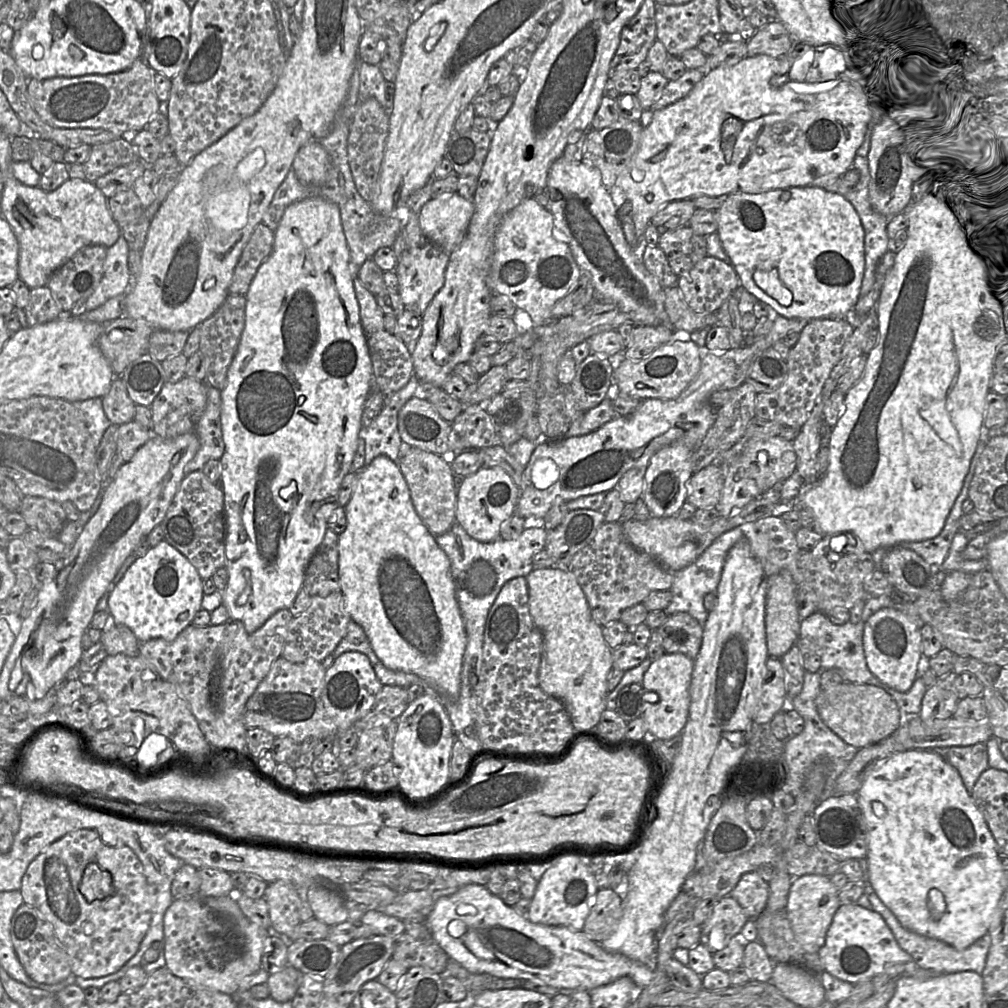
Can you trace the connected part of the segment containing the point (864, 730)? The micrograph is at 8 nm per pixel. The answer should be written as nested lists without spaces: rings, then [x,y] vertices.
[[[842,682],[821,690],[816,708],[824,723],[844,742],[857,749],[886,739],[904,722],[895,700],[883,689],[872,685]]]

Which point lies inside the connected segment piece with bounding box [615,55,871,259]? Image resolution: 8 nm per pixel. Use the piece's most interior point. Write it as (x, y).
(734, 132)

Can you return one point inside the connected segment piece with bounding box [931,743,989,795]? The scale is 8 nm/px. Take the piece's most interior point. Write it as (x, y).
(971, 761)

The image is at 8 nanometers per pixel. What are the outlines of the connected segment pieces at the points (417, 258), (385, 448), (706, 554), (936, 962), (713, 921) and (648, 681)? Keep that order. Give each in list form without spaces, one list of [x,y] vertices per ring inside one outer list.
[[[428,241],[420,247],[402,252],[394,272],[398,278],[398,294],[405,309],[423,315],[435,294],[442,288],[449,254],[439,246]]]
[[[412,375],[402,389],[389,395],[372,423],[361,429],[359,437],[365,441],[365,465],[379,455],[399,462],[402,440],[398,431],[398,412],[410,398],[420,393],[421,387],[419,380]]]
[[[743,525],[723,533],[693,563],[674,573],[674,582],[670,590],[672,600],[664,610],[667,616],[686,612],[704,626],[709,614],[704,606],[704,597],[709,593],[716,593],[728,553],[743,538]]]
[[[866,858],[859,859],[859,863],[862,869],[862,880],[865,884],[865,894],[867,895],[872,910],[879,913],[886,924],[892,931],[899,946],[906,951],[913,959],[914,964],[923,969],[935,970],[938,973],[951,973],[960,971],[974,971],[981,974],[985,967],[985,962],[988,954],[988,950],[991,944],[991,938],[989,933],[984,934],[974,943],[966,948],[956,948],[942,940],[930,938],[918,933],[915,933],[904,926],[898,921],[896,916],[891,910],[879,899],[874,889],[872,888],[869,875],[868,875],[868,862]]]
[[[727,895],[718,901],[712,915],[702,926],[700,943],[712,952],[709,944],[709,934],[712,929],[721,929],[725,938],[731,940],[736,936],[741,937],[740,932],[747,921],[748,917],[738,902],[732,896]]]
[[[665,653],[652,661],[641,683],[644,690],[656,695],[656,701],[643,704],[642,718],[645,722],[650,742],[654,739],[668,740],[680,735],[688,720],[690,708],[690,682],[694,670],[694,660],[682,653]]]

